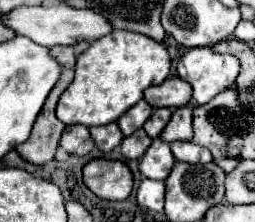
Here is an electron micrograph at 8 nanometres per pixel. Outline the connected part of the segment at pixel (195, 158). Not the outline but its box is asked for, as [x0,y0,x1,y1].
[170,141,212,165]

